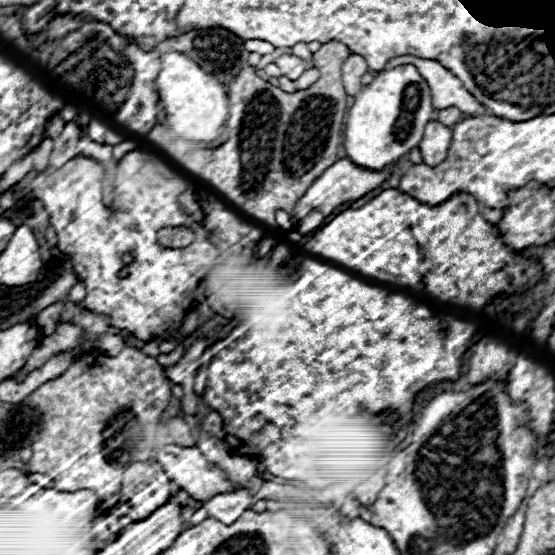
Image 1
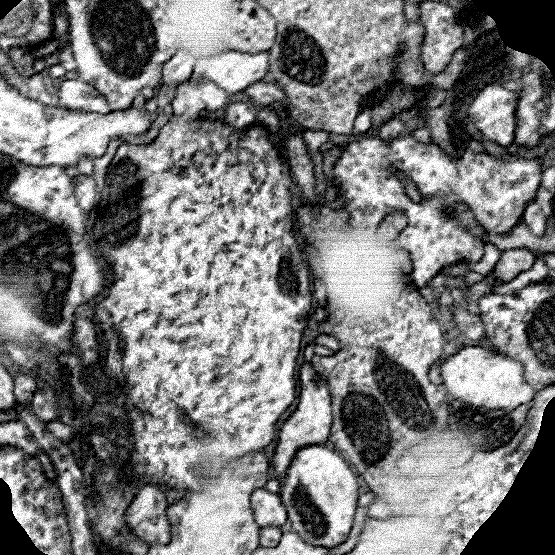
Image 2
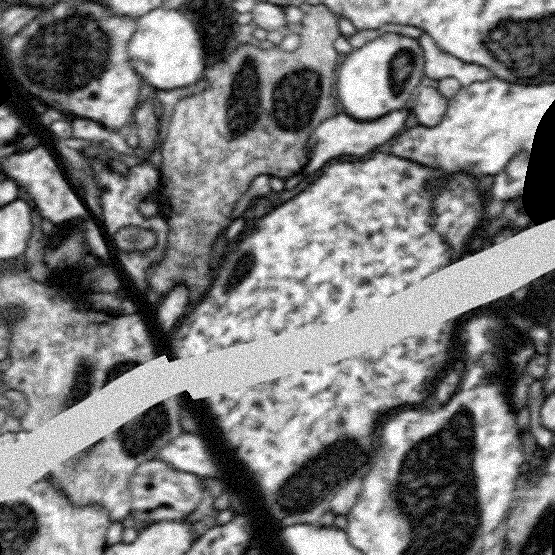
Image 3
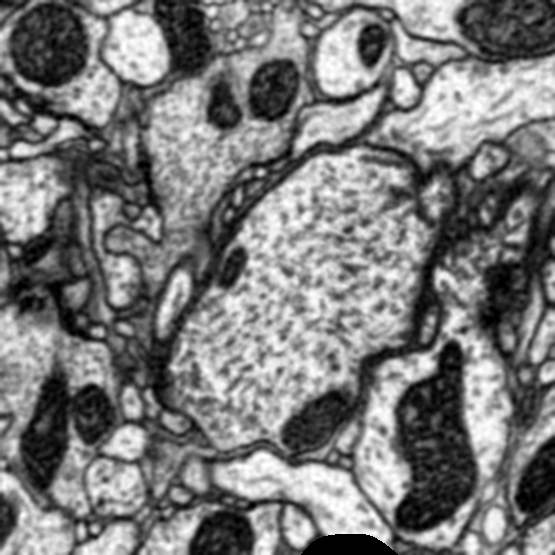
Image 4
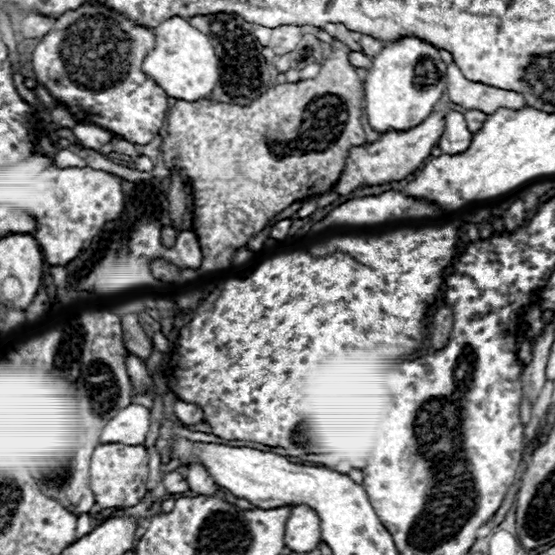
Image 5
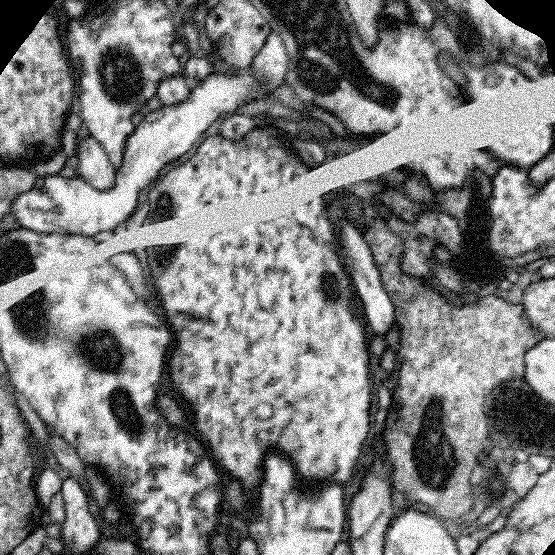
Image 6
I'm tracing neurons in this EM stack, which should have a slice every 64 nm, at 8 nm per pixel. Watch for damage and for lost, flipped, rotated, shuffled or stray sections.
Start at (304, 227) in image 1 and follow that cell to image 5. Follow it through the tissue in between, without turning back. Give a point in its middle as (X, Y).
(395, 156)

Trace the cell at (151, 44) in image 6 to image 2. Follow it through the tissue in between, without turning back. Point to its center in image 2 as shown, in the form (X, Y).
(124, 26)

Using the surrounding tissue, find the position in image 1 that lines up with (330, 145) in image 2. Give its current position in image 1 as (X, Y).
(161, 343)

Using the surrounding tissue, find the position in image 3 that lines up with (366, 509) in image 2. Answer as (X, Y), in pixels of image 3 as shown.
(353, 41)

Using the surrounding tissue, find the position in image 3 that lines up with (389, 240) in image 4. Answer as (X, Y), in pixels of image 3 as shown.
(401, 252)

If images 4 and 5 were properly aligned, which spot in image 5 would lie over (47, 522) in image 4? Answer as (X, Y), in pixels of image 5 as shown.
(51, 506)

